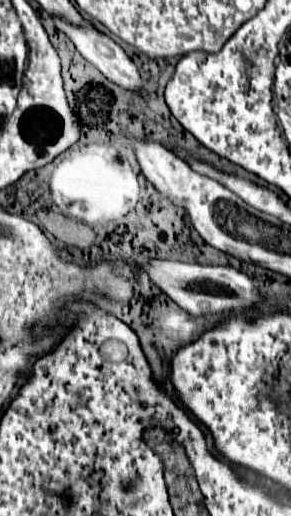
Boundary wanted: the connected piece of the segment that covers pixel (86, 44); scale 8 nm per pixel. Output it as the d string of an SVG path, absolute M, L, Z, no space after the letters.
M53 19L57 29L61 29L77 47L77 51L93 63L107 79L117 83L127 91L141 91L141 75L135 61L107 35L87 29L87 27L71 27L65 21Z

